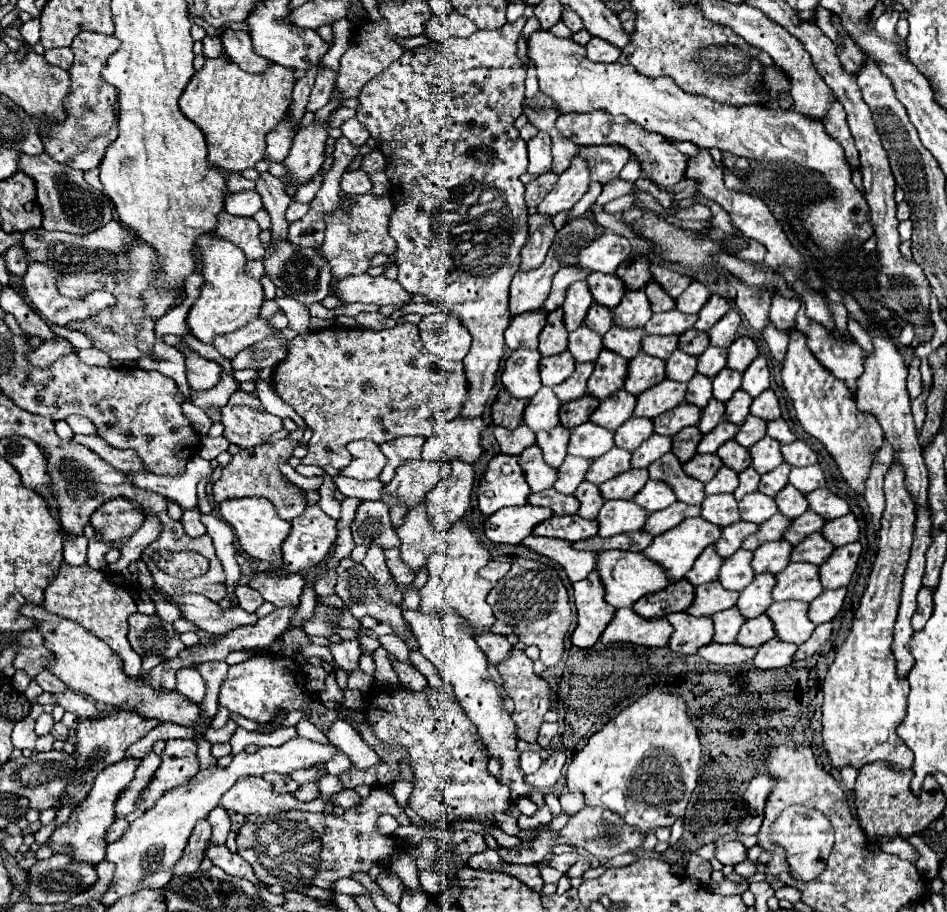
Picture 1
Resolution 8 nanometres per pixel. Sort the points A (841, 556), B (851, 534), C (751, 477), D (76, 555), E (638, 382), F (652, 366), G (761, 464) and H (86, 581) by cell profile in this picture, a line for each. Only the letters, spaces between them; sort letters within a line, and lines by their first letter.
A
B
C
D
E F
G
H

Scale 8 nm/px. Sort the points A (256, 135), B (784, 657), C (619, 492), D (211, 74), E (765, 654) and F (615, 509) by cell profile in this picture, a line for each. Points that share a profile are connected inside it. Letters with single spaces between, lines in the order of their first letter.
A D
B E
C
F

